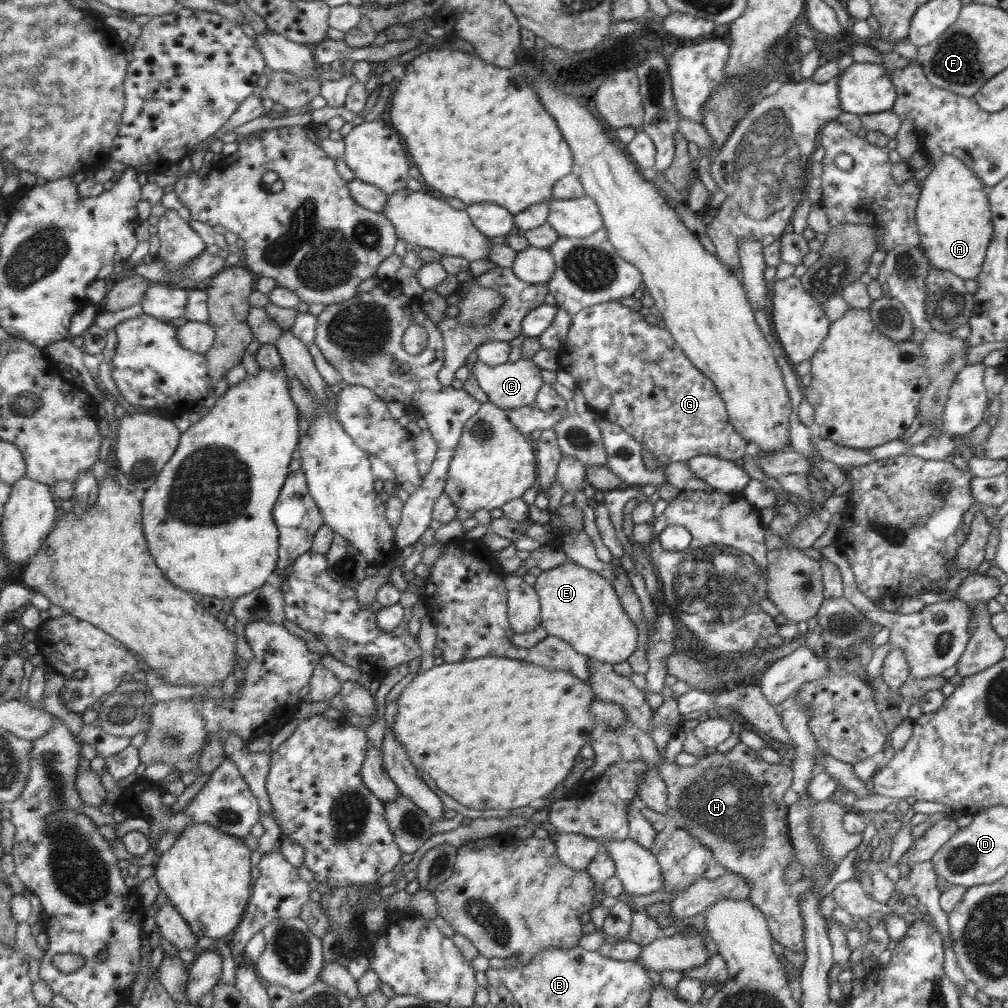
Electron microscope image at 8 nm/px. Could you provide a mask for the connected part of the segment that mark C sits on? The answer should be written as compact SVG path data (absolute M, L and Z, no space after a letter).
M521 358L516 362L505 362L496 366L490 366L478 359L471 372L476 376L480 388L488 395L491 404L504 411L529 407L543 385L542 369L532 359Z

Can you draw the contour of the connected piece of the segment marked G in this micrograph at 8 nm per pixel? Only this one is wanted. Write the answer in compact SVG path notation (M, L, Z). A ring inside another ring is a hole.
M612 301L577 312L571 318L565 342L558 348L557 362L559 370L574 377L588 408L632 435L641 448L646 447L653 453L660 467L688 461L696 455L714 455L731 461L744 458L749 442L730 423L726 403L714 382L686 357L668 329L648 323L640 311Z

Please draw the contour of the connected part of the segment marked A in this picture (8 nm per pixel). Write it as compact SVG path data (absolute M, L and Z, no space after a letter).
M948 154L937 155L934 169L921 182L921 194L915 211L919 247L932 268L948 270L964 281L976 279L981 274L994 232L987 194L984 183L964 162Z

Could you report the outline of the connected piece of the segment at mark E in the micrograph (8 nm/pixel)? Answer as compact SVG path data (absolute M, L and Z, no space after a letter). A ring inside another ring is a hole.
M566 560L555 568L543 571L537 576L533 587L538 593L541 605L541 626L547 630L549 636L556 636L568 642L579 654L612 665L626 661L637 650L638 628L636 624L633 624L630 616L624 612L622 602L612 582L596 571Z

